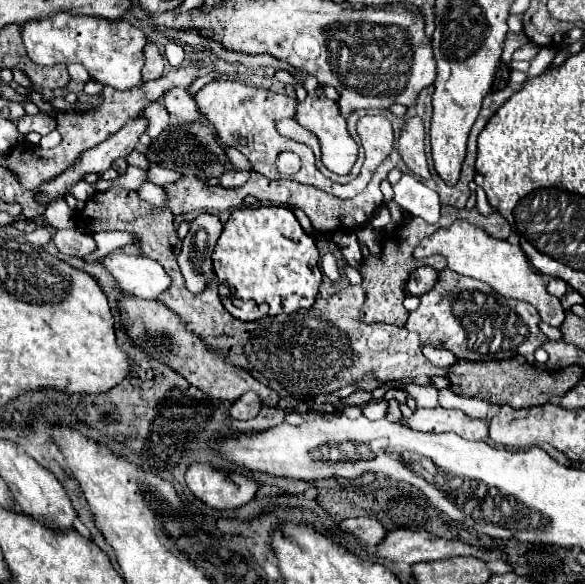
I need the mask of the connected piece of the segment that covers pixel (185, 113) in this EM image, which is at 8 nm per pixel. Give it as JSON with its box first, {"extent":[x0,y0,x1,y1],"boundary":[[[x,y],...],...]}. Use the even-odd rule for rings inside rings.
{"extent":[163,88,201,122],"boundary":[[[171,88],[171,90],[167,90],[163,94],[163,104],[169,110],[169,114],[177,116],[177,120],[191,122],[191,120],[201,118],[193,96],[187,90],[183,90],[183,88]]]}

